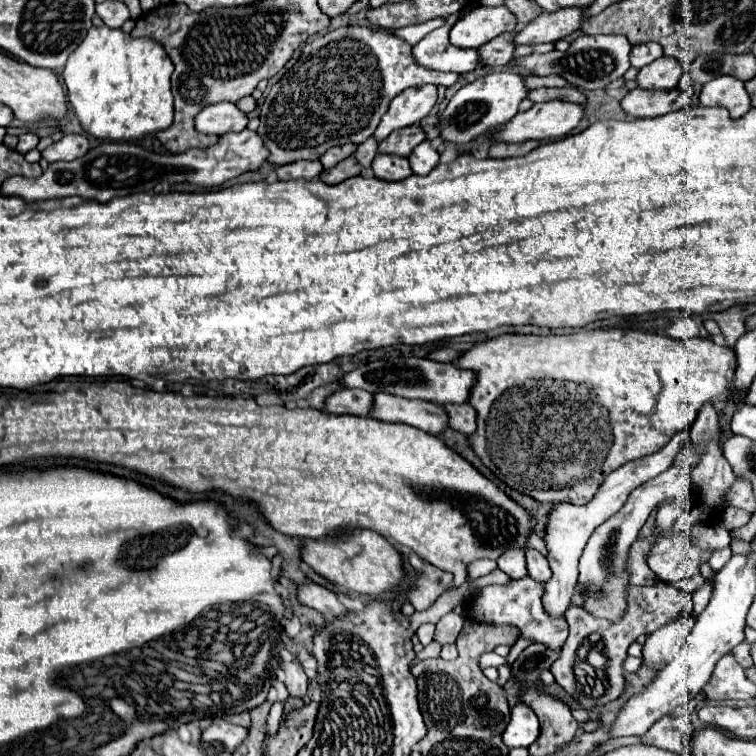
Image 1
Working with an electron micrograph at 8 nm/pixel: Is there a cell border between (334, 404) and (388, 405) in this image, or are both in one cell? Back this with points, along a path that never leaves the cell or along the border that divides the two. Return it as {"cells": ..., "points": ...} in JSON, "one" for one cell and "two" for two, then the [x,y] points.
{"cells":"two","points":[[369,415],[373,411],[374,395]]}

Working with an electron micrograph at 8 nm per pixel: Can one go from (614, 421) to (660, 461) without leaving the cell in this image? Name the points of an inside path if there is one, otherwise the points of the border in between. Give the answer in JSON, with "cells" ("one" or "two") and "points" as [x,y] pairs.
{"cells":"two","points":[[612,472],[633,460],[638,460],[658,452],[665,444],[669,443],[669,440],[675,434],[685,430]]}

